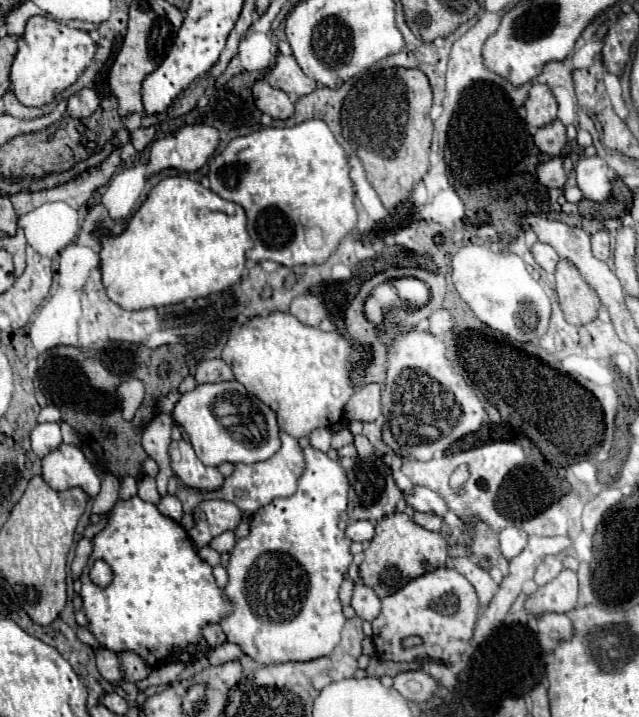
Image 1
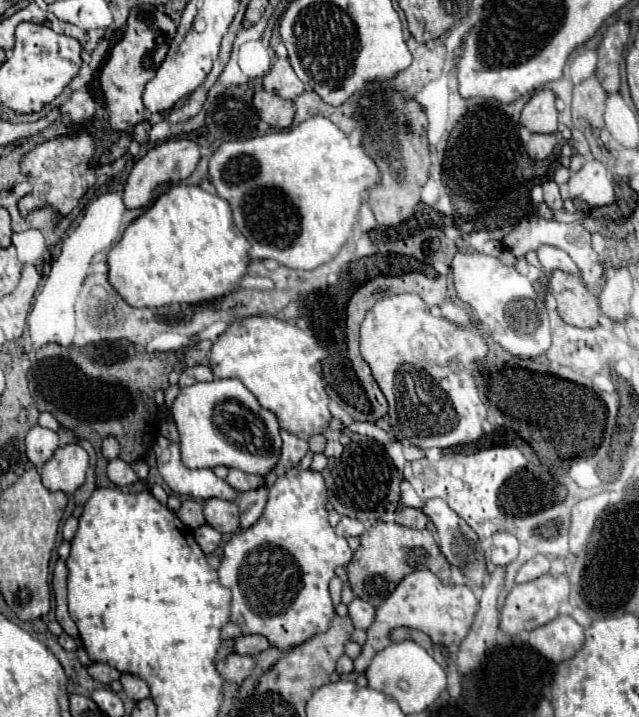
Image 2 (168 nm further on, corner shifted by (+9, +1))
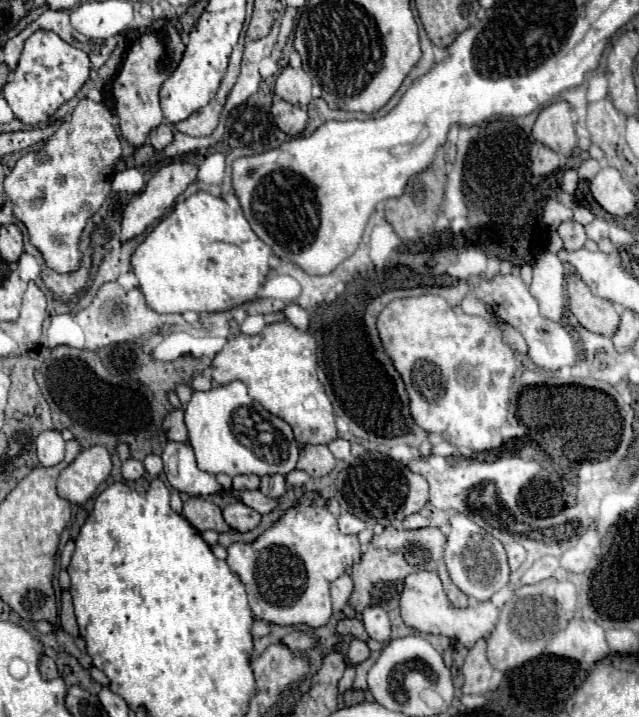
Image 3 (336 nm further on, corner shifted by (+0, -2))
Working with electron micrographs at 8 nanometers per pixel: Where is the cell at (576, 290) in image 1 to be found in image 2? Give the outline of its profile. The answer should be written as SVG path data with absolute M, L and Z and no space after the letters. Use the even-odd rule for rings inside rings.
M553 271L549 279L549 291L557 299L557 311L561 319L575 327L597 327L599 325L599 301L583 285L581 277Z

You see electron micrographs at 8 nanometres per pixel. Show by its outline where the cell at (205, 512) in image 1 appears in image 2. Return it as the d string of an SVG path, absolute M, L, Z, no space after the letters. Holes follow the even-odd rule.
M207 499L203 505L207 523L219 533L235 533L239 529L239 509L231 501Z

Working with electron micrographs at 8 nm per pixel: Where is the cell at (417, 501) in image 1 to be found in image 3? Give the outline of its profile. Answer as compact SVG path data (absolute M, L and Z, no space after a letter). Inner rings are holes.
M454 514L450 518L450 534L448 534L444 558L446 558L446 566L452 582L466 596L474 600L480 600L480 602L490 600L490 596L496 594L500 588L504 588L508 582L508 562L506 562L504 546L464 514Z

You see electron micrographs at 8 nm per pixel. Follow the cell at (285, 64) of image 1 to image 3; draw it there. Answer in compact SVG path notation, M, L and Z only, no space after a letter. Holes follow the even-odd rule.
M286 66L276 78L274 94L294 106L306 106L312 100L312 82L302 68Z

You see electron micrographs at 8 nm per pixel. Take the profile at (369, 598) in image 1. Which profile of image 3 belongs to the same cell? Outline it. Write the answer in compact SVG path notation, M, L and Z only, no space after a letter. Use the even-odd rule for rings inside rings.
M368 606L362 612L362 622L370 638L378 642L388 642L390 640L390 620L388 612L382 606Z

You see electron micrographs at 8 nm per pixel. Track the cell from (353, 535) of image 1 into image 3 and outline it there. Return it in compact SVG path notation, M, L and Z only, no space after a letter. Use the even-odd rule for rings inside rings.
M342 514L338 518L338 524L340 524L340 532L342 534L358 534L366 528L366 522L362 522L360 518L352 516L352 514Z

